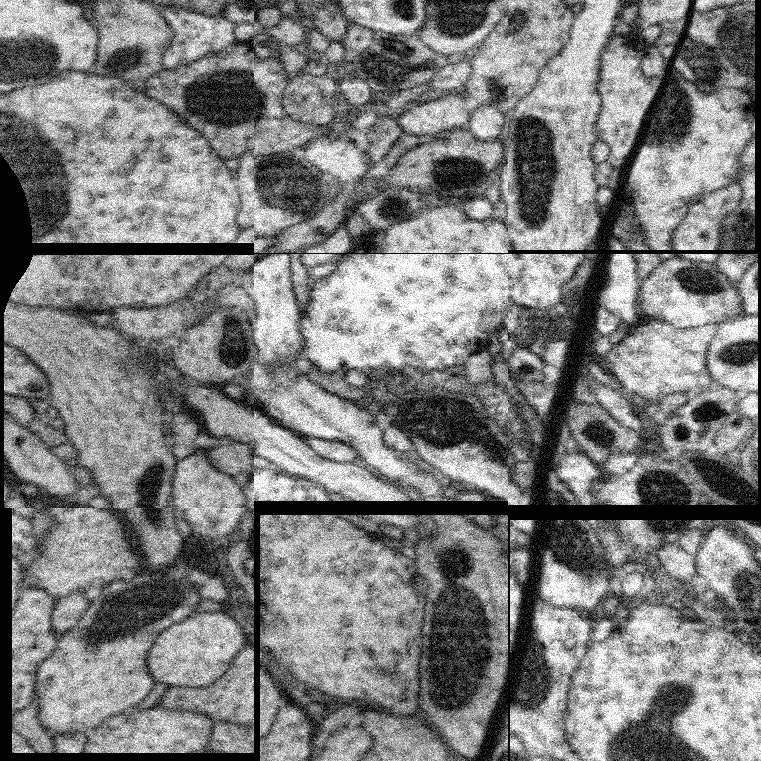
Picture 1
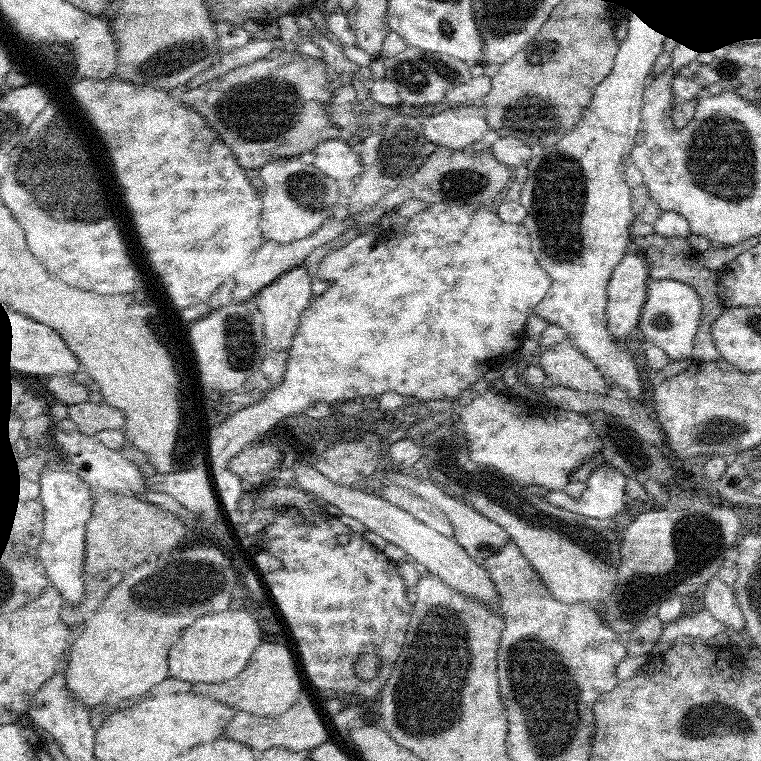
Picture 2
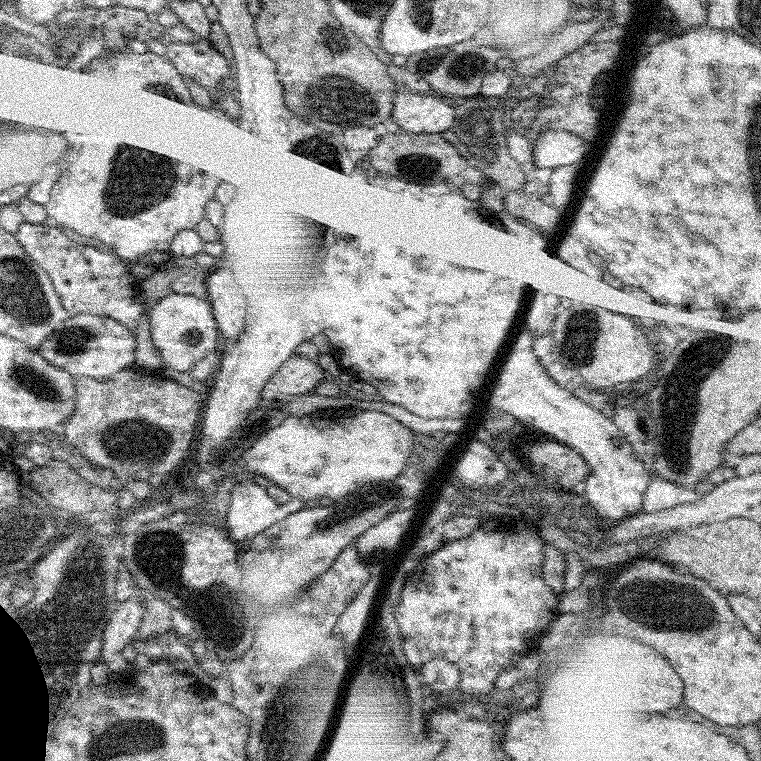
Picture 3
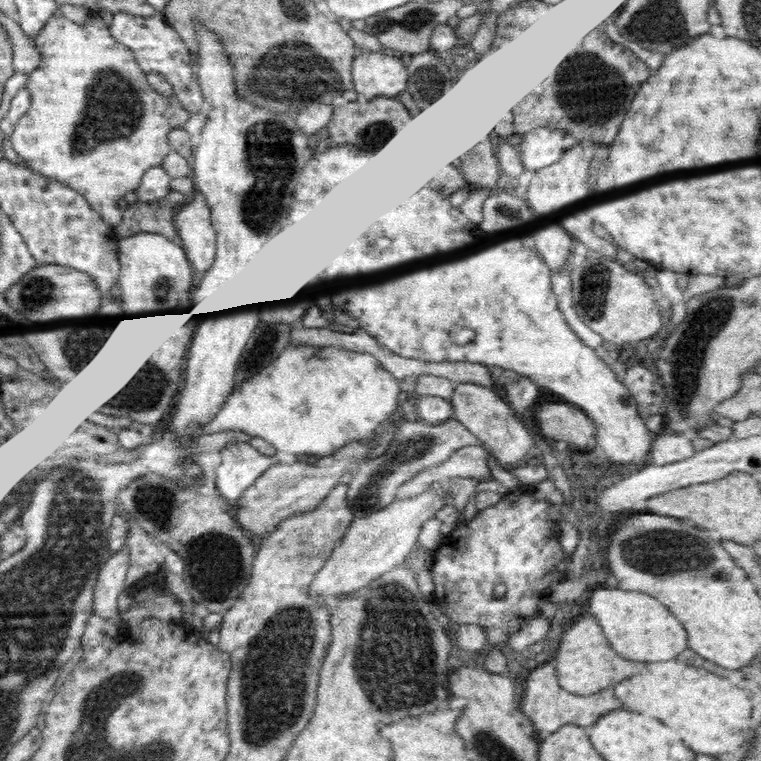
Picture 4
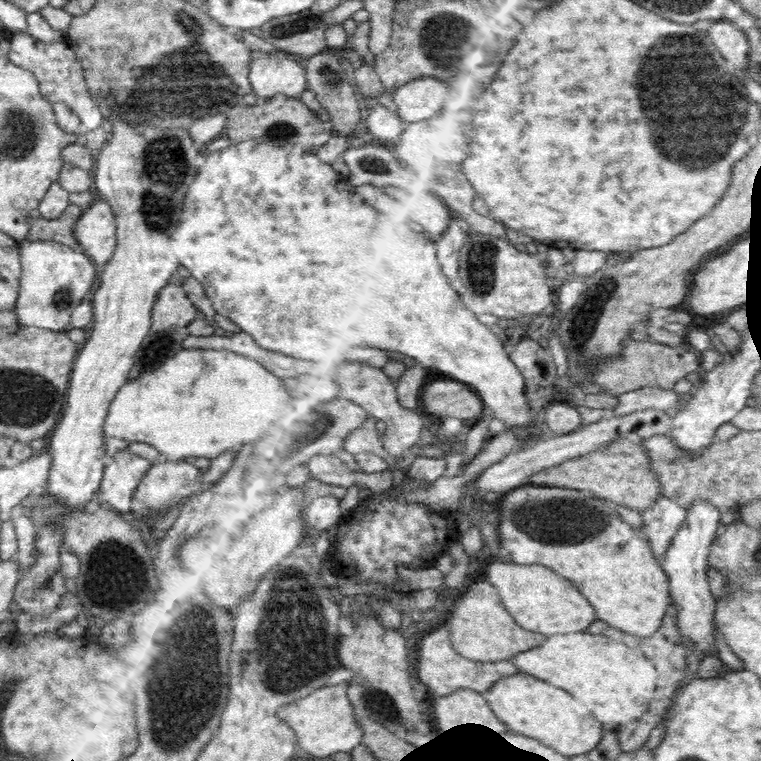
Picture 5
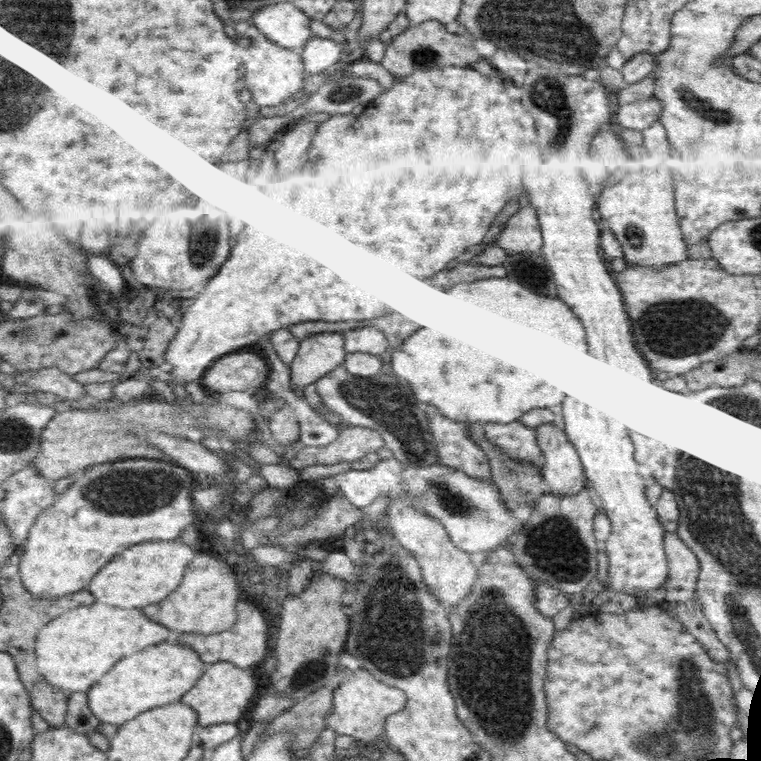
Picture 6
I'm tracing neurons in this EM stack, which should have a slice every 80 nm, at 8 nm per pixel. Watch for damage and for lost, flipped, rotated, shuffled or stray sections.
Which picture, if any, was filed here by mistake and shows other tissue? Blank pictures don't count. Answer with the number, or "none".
none

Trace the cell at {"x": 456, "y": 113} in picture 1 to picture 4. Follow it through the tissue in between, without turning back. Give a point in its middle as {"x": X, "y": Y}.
{"x": 376, "y": 75}

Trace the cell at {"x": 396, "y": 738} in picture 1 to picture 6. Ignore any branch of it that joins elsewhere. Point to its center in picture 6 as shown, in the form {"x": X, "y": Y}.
{"x": 360, "y": 705}

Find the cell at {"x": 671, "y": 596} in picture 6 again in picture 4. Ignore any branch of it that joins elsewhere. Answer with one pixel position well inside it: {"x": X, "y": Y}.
{"x": 112, "y": 582}

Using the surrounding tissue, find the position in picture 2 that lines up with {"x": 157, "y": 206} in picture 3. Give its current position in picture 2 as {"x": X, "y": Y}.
{"x": 702, "y": 193}

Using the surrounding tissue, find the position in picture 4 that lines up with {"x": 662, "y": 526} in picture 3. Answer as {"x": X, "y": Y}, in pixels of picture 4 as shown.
{"x": 668, "y": 483}

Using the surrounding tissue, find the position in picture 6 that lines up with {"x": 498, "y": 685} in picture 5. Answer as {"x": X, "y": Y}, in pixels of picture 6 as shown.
{"x": 184, "y": 659}

